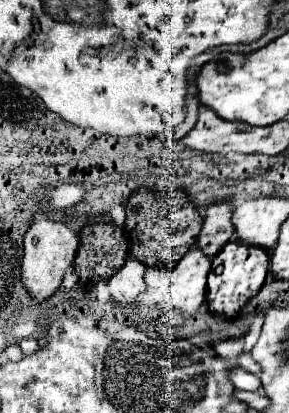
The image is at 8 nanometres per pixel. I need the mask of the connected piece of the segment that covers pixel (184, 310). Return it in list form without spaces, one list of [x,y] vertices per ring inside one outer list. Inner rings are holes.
[[[192,246],[172,270],[164,270],[158,266],[148,268],[144,274],[146,290],[142,292],[142,296],[138,296],[136,304],[140,308],[160,306],[160,310],[164,314],[170,314],[170,316],[158,318],[158,322],[162,322],[166,326],[174,326],[178,320],[182,320],[182,316],[192,316],[206,298],[206,278],[210,272],[210,262],[212,262],[212,258],[206,256],[200,246]]]

